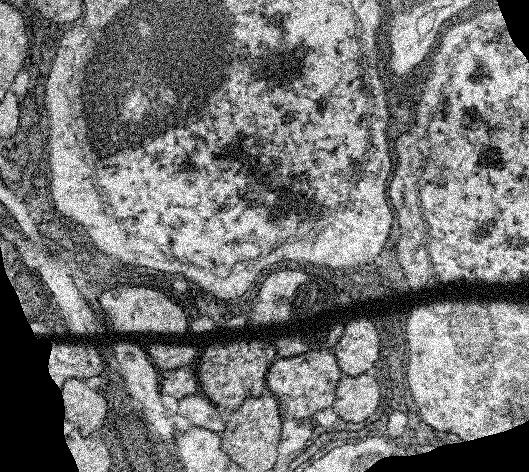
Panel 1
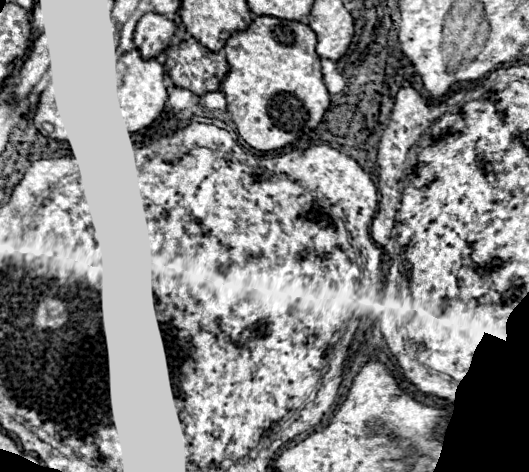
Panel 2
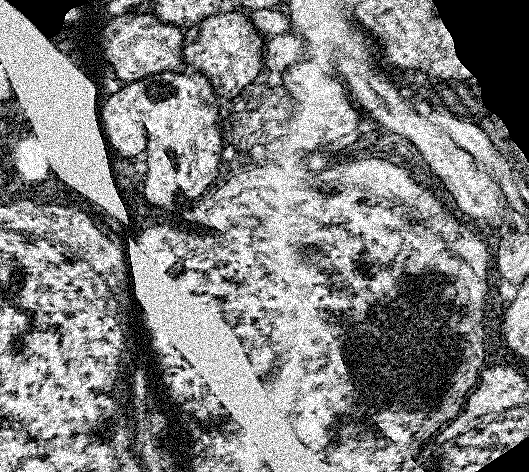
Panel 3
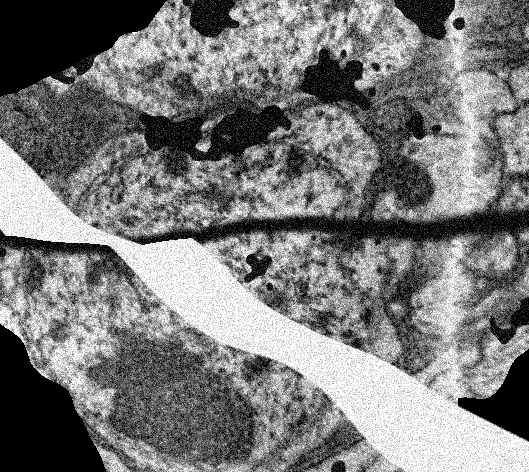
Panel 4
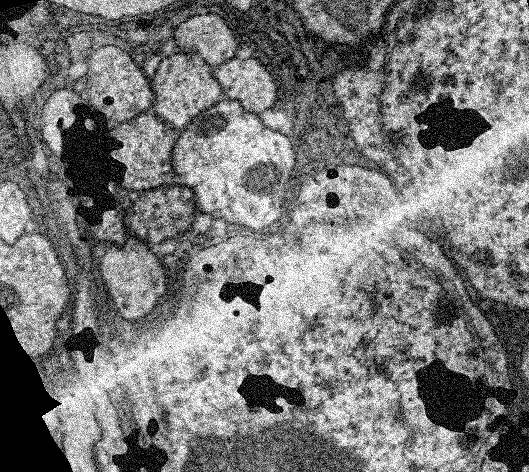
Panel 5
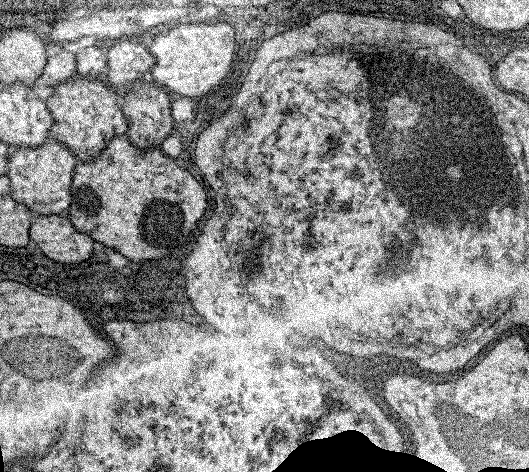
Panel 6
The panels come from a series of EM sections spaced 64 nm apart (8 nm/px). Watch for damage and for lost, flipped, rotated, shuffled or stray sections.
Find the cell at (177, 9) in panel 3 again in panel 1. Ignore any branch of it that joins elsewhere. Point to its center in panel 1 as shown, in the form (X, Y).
(251, 435)

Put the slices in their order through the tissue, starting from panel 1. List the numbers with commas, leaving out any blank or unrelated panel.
1, 6, 2, 5, 4, 3

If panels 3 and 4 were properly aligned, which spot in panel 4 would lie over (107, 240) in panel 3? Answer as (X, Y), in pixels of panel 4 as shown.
(381, 84)

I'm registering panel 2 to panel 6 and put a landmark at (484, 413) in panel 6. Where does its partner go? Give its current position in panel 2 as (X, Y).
(354, 458)

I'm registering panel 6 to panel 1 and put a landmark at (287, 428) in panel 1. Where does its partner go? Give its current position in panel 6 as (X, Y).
(6, 149)

